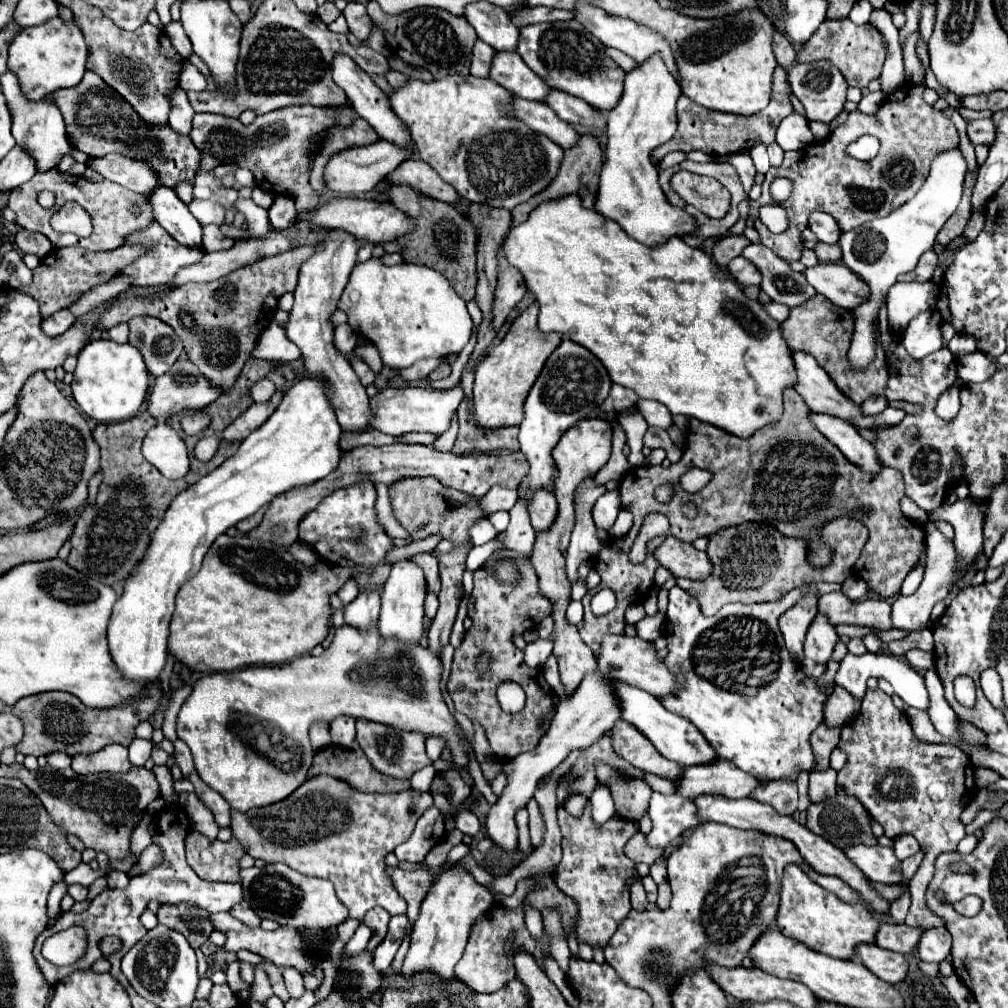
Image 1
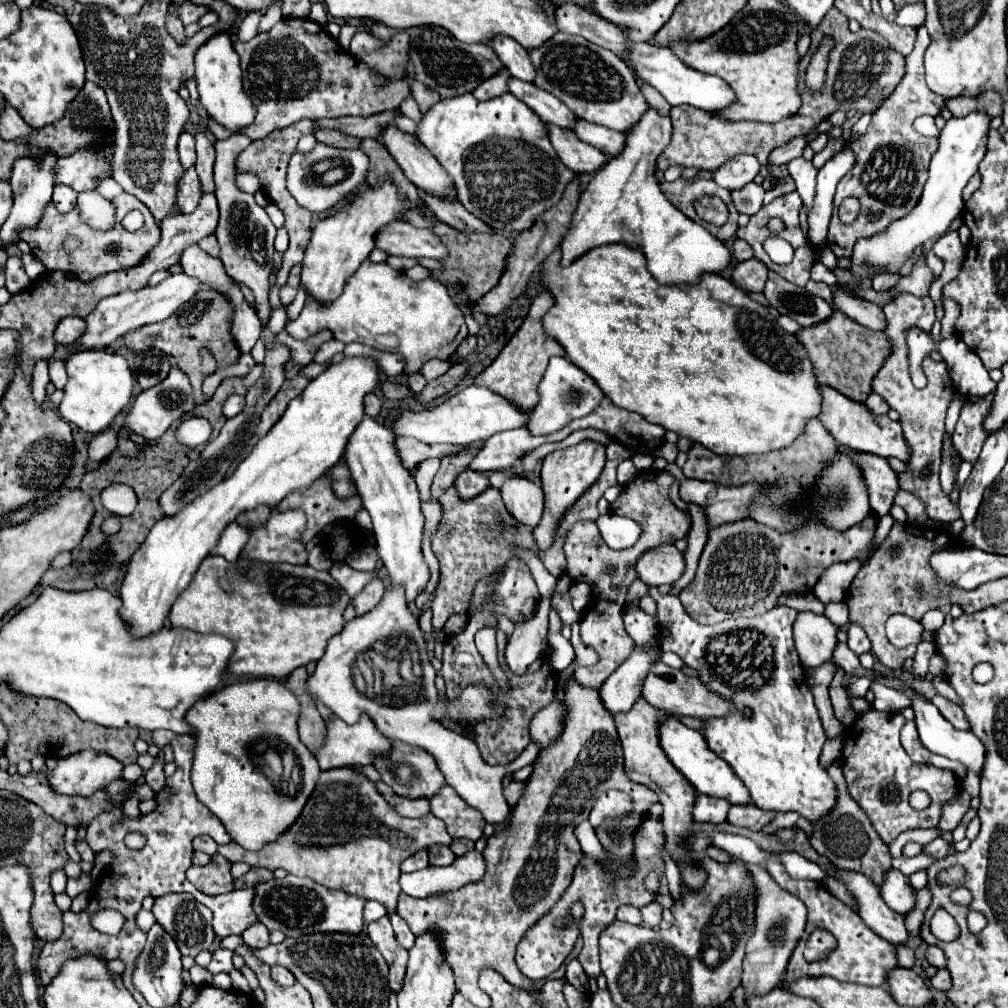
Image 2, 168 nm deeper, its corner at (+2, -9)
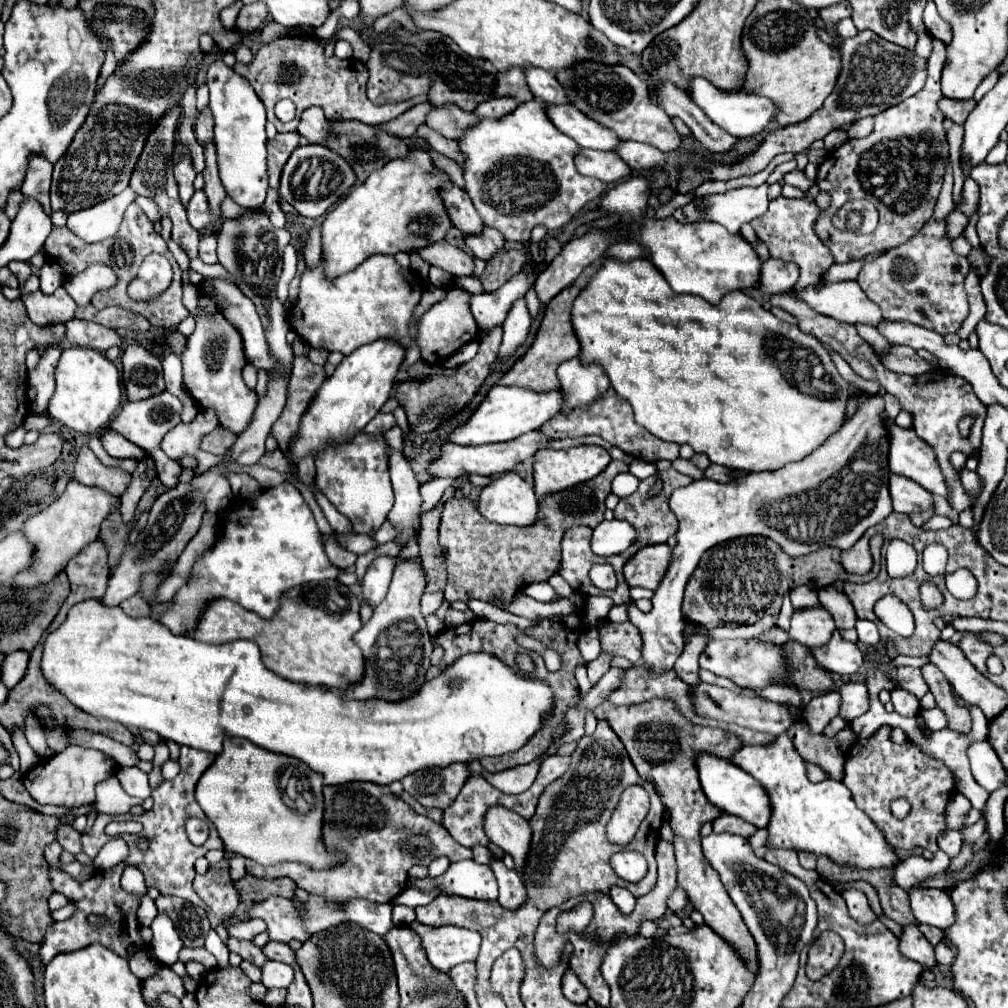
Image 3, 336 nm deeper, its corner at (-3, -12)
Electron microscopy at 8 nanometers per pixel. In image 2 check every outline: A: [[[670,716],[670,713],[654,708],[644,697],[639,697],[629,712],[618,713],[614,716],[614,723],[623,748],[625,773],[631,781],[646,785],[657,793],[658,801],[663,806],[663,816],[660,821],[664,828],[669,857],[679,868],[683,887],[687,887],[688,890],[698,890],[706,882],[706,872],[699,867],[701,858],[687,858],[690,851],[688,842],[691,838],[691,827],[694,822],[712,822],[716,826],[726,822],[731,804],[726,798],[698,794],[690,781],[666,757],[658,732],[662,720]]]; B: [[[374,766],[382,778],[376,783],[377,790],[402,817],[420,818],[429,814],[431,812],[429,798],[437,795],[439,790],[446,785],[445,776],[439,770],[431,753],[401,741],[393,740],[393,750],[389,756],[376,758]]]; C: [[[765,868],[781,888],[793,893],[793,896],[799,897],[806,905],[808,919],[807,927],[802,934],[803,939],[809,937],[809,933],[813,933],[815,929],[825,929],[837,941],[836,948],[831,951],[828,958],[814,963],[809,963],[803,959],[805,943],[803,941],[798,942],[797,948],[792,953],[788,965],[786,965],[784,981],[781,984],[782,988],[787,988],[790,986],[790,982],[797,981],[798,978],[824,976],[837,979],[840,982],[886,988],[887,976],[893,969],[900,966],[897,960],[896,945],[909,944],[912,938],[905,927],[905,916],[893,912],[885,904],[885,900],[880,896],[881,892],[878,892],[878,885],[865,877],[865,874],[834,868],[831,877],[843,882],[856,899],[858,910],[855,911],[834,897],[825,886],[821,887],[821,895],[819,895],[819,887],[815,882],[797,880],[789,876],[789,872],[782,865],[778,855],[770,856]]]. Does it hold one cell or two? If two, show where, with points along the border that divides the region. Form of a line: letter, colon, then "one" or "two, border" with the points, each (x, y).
A: two, border (697, 793), (693, 800), (692, 809), (694, 821)
B: two, border (381, 780), (401, 796), (407, 798), (424, 797), (428, 799)
C: two, border (856, 911), (873, 931), (895, 945)

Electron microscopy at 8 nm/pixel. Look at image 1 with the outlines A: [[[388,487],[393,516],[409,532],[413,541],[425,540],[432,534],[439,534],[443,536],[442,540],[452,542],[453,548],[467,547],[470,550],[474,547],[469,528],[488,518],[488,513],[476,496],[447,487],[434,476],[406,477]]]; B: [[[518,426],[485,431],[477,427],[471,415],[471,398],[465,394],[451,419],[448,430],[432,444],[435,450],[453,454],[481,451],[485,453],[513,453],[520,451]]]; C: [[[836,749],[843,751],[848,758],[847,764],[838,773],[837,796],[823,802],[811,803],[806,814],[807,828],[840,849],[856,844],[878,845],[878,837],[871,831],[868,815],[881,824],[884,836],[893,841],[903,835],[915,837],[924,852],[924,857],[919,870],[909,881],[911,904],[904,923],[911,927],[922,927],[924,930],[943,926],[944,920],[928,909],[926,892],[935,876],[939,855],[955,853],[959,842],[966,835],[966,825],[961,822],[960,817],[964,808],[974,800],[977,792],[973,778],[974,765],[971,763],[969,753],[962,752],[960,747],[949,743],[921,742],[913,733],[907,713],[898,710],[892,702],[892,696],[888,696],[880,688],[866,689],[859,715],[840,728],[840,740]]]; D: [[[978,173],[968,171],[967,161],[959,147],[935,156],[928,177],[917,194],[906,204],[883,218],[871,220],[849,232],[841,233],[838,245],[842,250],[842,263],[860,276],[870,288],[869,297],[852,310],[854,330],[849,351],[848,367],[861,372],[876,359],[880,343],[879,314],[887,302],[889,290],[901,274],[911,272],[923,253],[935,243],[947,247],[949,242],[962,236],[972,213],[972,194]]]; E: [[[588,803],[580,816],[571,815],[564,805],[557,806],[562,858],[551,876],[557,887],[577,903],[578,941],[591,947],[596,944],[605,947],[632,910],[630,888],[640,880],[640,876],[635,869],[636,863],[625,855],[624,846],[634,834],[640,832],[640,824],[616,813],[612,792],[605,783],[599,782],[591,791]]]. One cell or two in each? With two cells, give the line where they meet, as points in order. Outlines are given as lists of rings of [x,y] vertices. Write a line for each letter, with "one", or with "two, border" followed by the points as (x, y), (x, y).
A: one
B: two, border (457, 413), (458, 429), (451, 448), (452, 450)
C: two, border (838, 789), (841, 788), (853, 795), (868, 814)
D: two, border (967, 170), (963, 178), (958, 206), (938, 230), (935, 237), (936, 242)
E: two, border (589, 804), (591, 808), (590, 819), (594, 825), (599, 826), (616, 814)

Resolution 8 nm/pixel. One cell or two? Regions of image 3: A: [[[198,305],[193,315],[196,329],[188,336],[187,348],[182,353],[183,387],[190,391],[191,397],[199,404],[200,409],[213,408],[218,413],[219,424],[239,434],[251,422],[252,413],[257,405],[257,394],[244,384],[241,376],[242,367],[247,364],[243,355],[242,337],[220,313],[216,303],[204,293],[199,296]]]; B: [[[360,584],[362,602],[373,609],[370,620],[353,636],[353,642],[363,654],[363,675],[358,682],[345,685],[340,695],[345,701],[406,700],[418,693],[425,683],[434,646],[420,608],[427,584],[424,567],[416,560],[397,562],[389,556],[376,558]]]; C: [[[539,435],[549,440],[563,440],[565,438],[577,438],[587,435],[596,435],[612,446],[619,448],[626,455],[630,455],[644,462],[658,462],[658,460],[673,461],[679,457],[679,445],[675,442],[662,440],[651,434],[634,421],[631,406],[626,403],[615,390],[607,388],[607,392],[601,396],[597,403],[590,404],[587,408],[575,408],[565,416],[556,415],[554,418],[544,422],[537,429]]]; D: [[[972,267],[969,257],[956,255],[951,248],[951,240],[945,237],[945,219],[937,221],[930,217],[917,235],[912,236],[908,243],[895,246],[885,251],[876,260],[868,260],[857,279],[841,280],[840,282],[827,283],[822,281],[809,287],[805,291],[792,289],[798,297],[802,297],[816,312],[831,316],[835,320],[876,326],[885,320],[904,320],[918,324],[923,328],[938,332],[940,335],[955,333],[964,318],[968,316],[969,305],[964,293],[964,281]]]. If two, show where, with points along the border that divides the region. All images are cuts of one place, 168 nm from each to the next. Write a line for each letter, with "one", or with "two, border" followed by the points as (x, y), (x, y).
A: one
B: two, border (397, 562), (394, 566), (386, 595), (373, 609)
C: one
D: two, border (857, 279), (859, 287), (878, 307), (883, 318)

